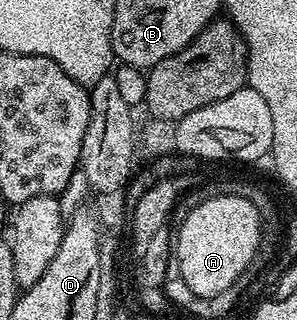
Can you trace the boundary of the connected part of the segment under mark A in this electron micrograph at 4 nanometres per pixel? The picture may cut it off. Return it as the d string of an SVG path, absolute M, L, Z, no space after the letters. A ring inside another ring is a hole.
M239 195L215 196L203 200L189 214L180 219L181 227L175 230L175 260L179 264L179 272L183 272L183 280L187 280L187 288L191 288L194 298L207 298L219 295L231 288L240 278L240 274L251 263L257 254L262 239L261 218L250 200Z

